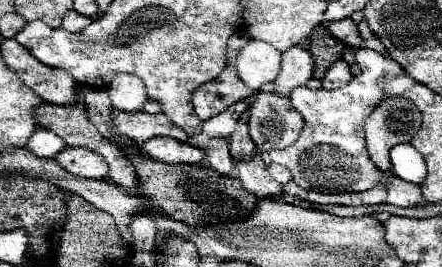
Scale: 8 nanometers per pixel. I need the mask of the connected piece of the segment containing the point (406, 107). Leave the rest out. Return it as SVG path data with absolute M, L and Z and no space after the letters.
M385 99L365 121L367 153L371 161L389 171L389 149L397 143L407 143L421 127L421 113L407 99Z

